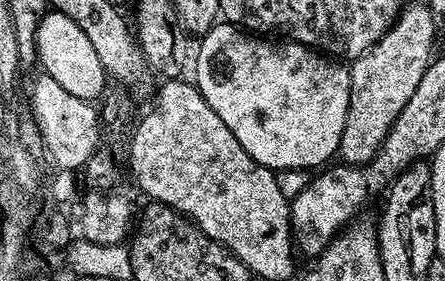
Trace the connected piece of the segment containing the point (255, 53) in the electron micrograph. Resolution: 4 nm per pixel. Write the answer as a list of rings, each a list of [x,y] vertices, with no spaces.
[[[224,21],[213,24],[210,31],[200,36],[195,47],[197,79],[195,86],[202,97],[219,113],[223,125],[235,133],[235,141],[275,173],[320,168],[329,158],[338,154],[337,146],[343,137],[349,104],[349,67],[312,47],[292,41],[268,43],[268,38],[258,37],[240,26]]]

